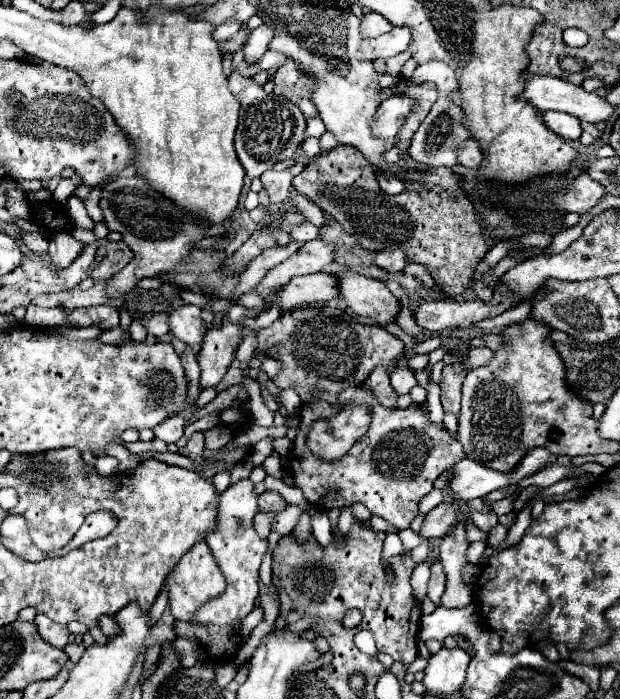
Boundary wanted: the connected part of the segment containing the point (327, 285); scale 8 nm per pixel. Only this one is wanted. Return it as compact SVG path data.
M309 274L293 278L287 288L281 288L277 296L271 300L271 304L279 304L281 310L291 310L299 306L309 306L315 302L327 302L339 296L339 282L333 274Z

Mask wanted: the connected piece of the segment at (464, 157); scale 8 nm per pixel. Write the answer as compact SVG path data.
M465 140L461 144L461 148L457 150L457 158L459 158L459 164L467 170L477 170L481 166L481 160L483 160L483 152L479 148L479 144L475 140Z

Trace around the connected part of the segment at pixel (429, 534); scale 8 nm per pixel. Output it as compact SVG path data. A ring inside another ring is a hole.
M443 502L425 516L419 536L421 538L443 538L453 528L455 522L457 522L457 512L453 510L451 504Z

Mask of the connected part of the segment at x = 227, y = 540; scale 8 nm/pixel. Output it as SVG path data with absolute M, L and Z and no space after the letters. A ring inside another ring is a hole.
M241 480L229 486L221 494L221 502L217 506L217 526L209 534L209 538L205 538L215 558L215 564L219 566L221 574L227 580L225 592L205 602L191 618L191 624L201 624L209 632L209 640L203 644L203 650L211 660L219 660L219 658L231 660L239 652L241 644L245 642L245 636L241 632L241 622L255 608L255 600L259 596L259 566L263 554L267 552L267 540L261 540L257 536L251 522L257 510L259 508L251 480Z

